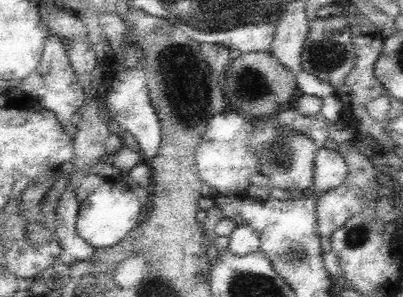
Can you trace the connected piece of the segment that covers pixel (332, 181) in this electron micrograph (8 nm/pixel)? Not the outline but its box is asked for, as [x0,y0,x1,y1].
[314,147,349,193]

